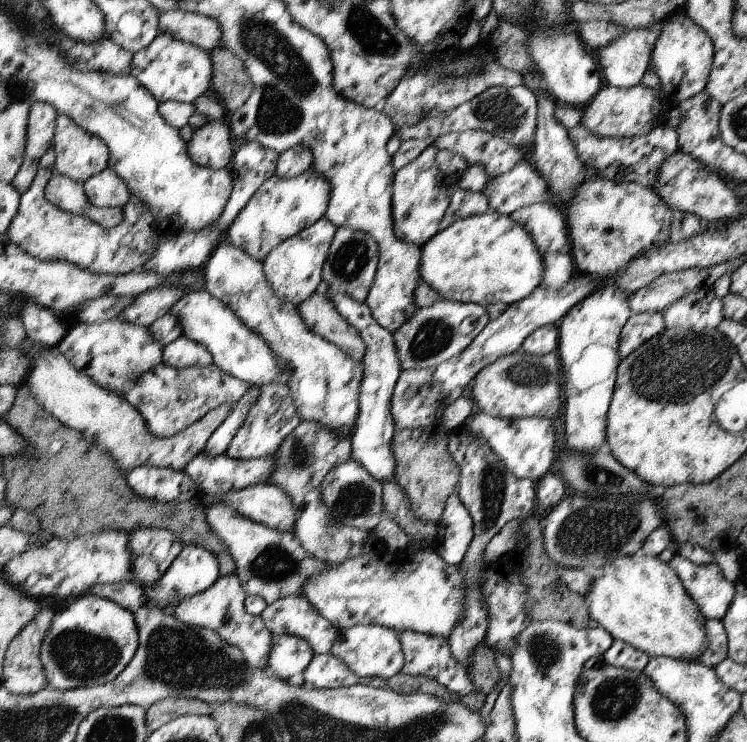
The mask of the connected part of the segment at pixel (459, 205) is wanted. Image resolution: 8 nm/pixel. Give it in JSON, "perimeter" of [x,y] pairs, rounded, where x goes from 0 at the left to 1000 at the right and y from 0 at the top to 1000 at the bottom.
{"perimeter":[[[612,255],[604,265],[600,284],[594,288],[594,292],[589,299],[589,311],[597,309],[609,298],[633,290],[645,290],[655,284],[653,270],[645,259],[631,259]]]}

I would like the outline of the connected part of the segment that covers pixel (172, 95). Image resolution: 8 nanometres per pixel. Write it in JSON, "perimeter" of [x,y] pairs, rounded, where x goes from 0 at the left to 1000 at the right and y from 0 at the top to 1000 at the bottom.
{"perimeter":[[[214,44],[201,63],[186,69],[174,98],[210,132],[210,136],[237,136],[241,139],[260,139],[270,132],[270,127],[281,119],[284,105],[284,86],[281,75],[273,66],[262,61],[237,54],[230,44]]]}

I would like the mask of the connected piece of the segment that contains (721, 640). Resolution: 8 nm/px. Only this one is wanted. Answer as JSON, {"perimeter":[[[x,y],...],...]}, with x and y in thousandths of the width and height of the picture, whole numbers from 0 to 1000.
{"perimeter":[[[948,834],[942,841],[946,873],[933,888],[924,889],[941,898],[957,900],[975,888],[975,860],[967,834]]]}

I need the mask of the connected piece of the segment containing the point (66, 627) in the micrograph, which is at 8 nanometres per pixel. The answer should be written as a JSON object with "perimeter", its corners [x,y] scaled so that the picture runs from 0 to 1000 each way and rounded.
{"perimeter":[[[120,799],[94,809],[72,825],[54,871],[54,891],[63,926],[76,930],[139,923],[157,915],[185,879],[183,836],[155,811]]]}

